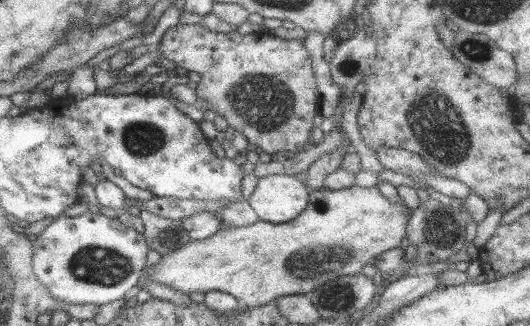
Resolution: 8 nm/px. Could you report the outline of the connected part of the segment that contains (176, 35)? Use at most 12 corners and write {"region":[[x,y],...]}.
{"region":[[179,23],[161,57],[259,151],[311,145],[303,40]]}

